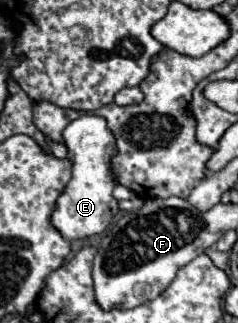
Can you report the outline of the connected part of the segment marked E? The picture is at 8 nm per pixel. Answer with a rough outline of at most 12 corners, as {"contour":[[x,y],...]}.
{"contour":[[83,114],[63,130],[73,176],[51,222],[101,234],[119,210],[115,136]]}

